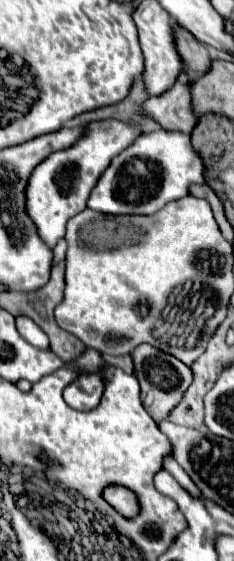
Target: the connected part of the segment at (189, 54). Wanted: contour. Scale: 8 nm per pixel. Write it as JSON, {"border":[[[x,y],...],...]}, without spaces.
{"border":[[[176,25],[176,51],[180,51],[184,67],[196,67],[196,71],[204,71],[204,67],[212,63],[206,45],[200,43],[190,31],[184,31],[180,25]]]}

